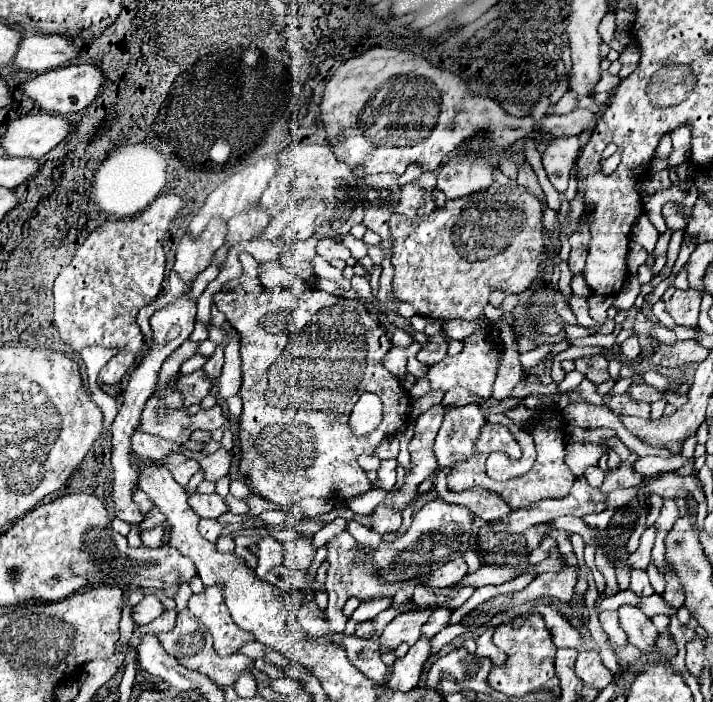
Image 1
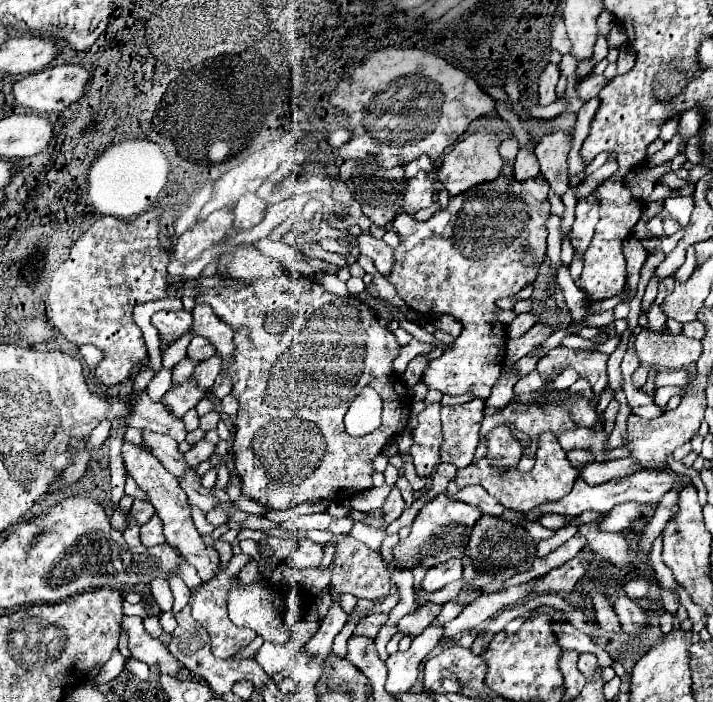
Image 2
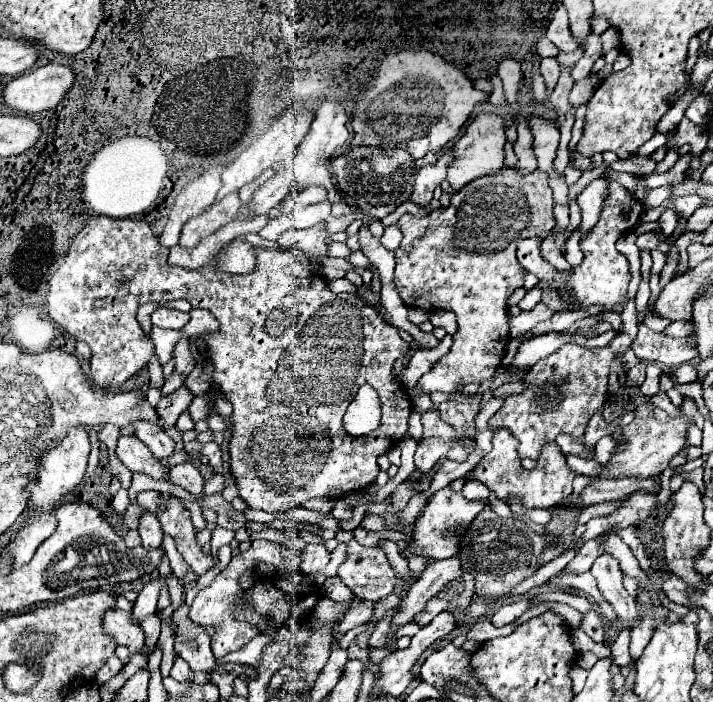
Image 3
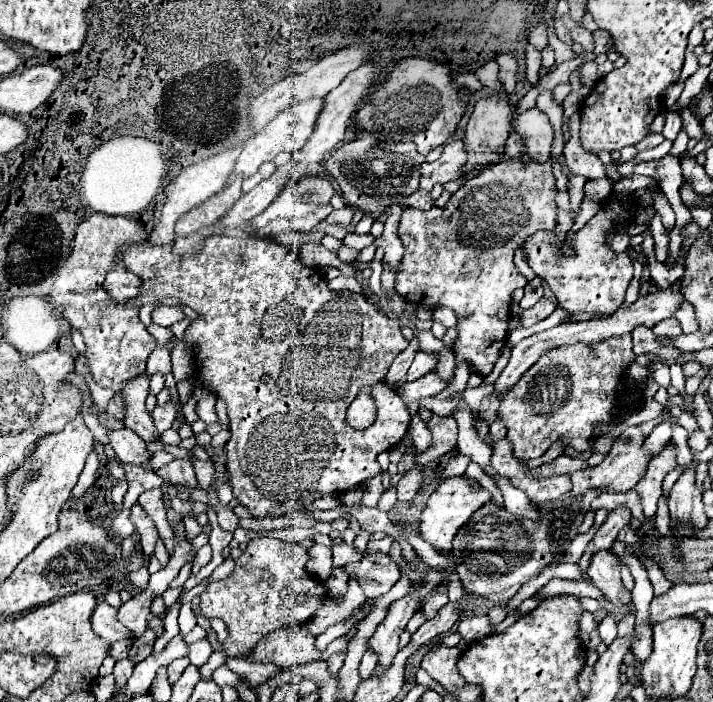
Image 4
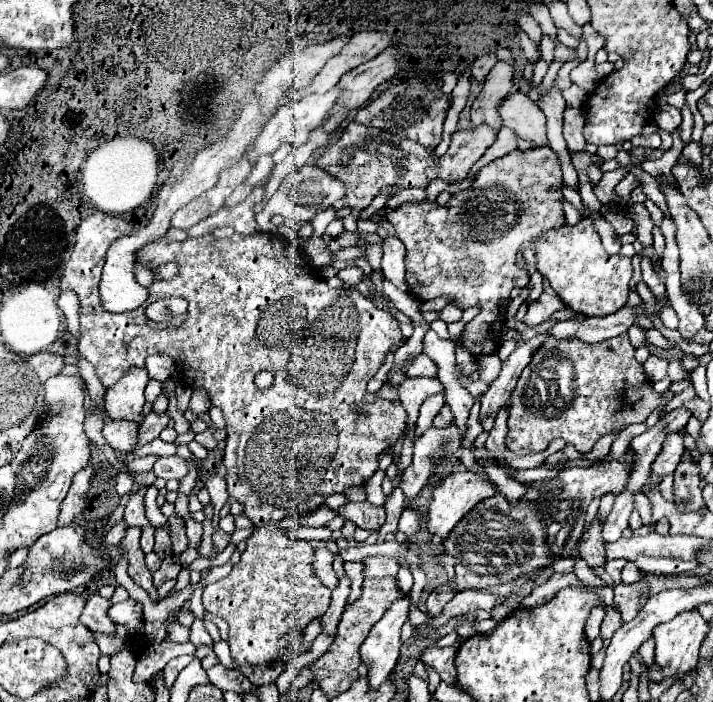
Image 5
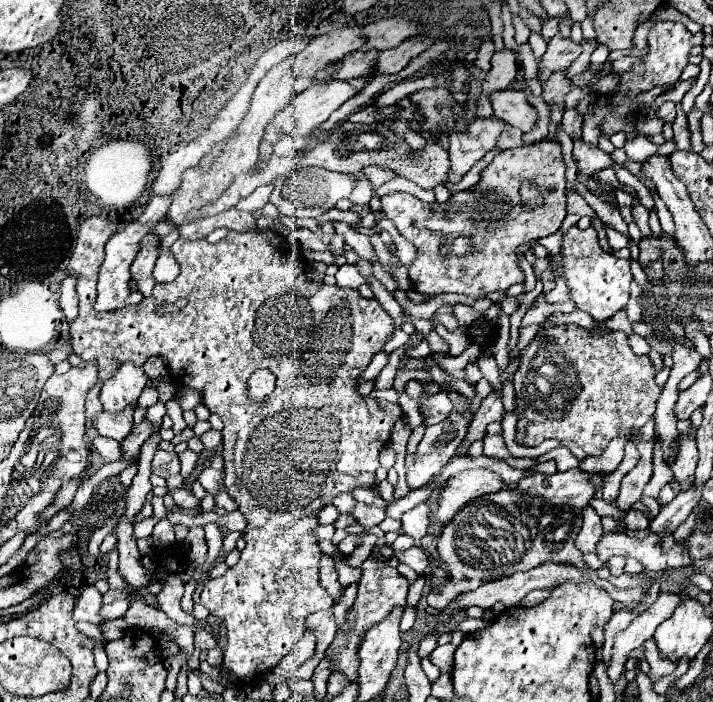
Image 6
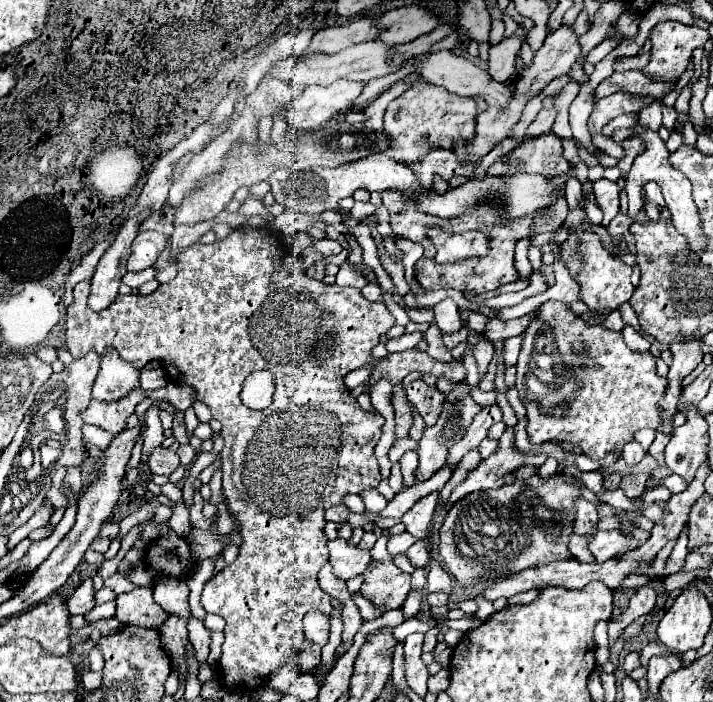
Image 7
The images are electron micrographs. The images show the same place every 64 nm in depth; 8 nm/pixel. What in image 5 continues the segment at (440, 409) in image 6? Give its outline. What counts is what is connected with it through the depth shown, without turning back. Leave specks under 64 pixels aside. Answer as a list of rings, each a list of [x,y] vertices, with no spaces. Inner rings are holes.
[[[444,404],[444,408],[440,410],[440,414],[434,418],[432,426],[434,426],[434,428],[446,428],[448,424],[452,424],[452,412],[450,412],[450,406]]]

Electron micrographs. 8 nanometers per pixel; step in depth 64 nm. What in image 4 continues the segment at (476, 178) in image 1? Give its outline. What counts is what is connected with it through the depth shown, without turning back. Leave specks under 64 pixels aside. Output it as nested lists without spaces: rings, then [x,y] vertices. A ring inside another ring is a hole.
[[[506,92],[500,94],[492,94],[488,98],[482,98],[474,104],[474,112],[470,116],[470,122],[466,126],[464,132],[464,144],[466,144],[466,152],[468,152],[468,160],[464,164],[464,168],[460,168],[462,178],[466,178],[470,172],[474,170],[484,170],[486,166],[498,164],[504,156],[502,146],[506,142],[506,138],[510,136],[510,98]]]

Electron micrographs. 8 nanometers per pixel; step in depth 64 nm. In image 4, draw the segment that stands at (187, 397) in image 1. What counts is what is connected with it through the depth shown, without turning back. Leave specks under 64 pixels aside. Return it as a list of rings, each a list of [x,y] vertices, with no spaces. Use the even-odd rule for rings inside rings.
[[[170,398],[164,406],[156,406],[154,412],[152,412],[152,418],[154,418],[154,424],[158,428],[158,434],[162,434],[164,430],[172,428],[172,422],[176,420],[178,416],[178,408],[180,408],[180,400],[178,398]]]

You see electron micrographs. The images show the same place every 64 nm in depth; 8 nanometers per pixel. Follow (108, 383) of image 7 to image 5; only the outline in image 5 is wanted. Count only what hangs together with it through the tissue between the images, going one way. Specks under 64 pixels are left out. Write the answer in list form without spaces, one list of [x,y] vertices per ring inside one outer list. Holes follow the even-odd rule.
[[[132,368],[122,380],[106,390],[106,410],[114,420],[132,420],[138,424],[144,422],[142,406],[146,402],[144,388],[148,384],[148,374],[144,368]]]

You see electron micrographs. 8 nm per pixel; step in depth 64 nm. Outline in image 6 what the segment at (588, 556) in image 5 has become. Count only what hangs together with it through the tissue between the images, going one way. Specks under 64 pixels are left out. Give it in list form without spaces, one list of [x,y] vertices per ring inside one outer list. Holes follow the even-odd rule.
[[[592,506],[584,508],[584,524],[578,532],[576,548],[584,554],[596,554],[596,544],[598,544],[602,534],[604,534],[604,528],[602,528],[600,516],[594,512]]]

